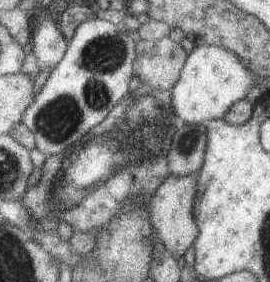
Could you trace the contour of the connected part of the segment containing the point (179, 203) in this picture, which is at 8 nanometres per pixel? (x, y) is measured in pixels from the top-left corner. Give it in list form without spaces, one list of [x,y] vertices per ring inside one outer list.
[[[190,173],[181,179],[175,175],[168,176],[165,183],[157,189],[150,205],[150,220],[154,233],[159,235],[163,247],[171,251],[180,261],[188,249],[194,249],[197,238],[200,236],[200,225],[193,213],[197,191],[199,191],[197,177],[199,177],[198,173]]]

